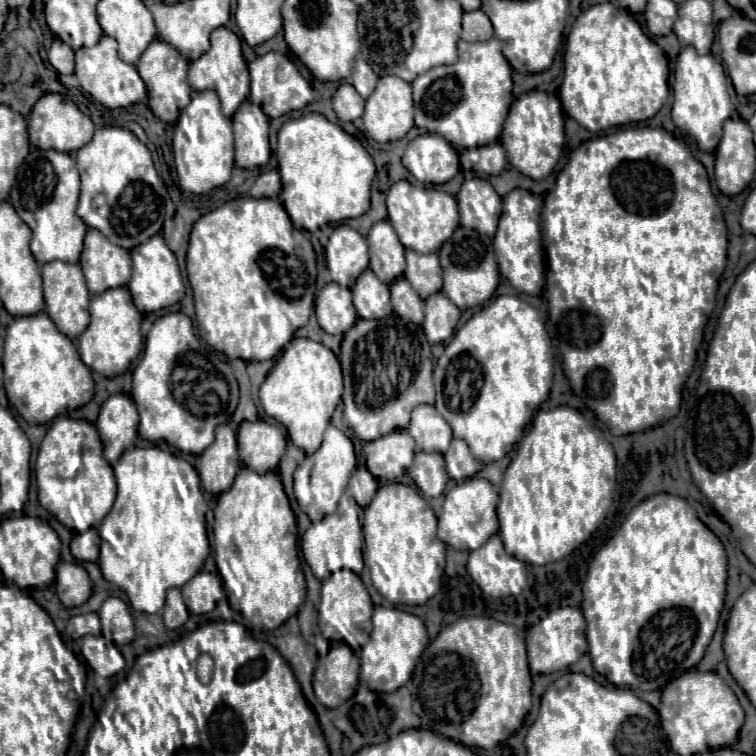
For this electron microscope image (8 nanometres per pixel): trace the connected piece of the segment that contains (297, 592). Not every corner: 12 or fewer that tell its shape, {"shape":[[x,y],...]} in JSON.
{"shape":[[240,469],[214,509],[230,607],[276,629],[306,597],[276,471]]}

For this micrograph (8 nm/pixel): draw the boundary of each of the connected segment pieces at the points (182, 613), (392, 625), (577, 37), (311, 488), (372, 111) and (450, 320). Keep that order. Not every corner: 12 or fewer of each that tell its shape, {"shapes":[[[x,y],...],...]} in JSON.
{"shapes":[[[170,589],[164,625],[178,629],[188,619],[180,589]],[[376,607],[359,680],[390,693],[428,645],[420,617]],[[584,11],[562,109],[588,131],[654,117],[668,61],[633,15]],[[334,425],[294,471],[306,509],[332,513],[356,467],[352,441]],[[380,77],[362,115],[378,143],[414,125],[410,83]],[[442,291],[426,299],[422,329],[428,343],[450,339],[460,309]]]}

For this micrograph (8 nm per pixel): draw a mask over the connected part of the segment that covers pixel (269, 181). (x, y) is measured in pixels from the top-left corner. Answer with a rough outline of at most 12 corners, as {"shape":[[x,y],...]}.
{"shape":[[264,171],[252,185],[250,197],[278,199],[280,175]]}

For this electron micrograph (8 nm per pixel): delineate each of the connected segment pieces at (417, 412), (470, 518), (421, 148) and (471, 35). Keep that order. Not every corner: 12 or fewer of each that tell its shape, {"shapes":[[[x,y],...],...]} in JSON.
{"shapes":[[[434,405],[412,411],[408,433],[418,449],[444,453],[452,441]],[[472,477],[444,497],[438,537],[478,549],[498,533],[498,491]],[[418,135],[402,165],[426,185],[458,171],[458,153],[442,135]],[[484,11],[462,17],[464,41],[488,41],[492,23]]]}

